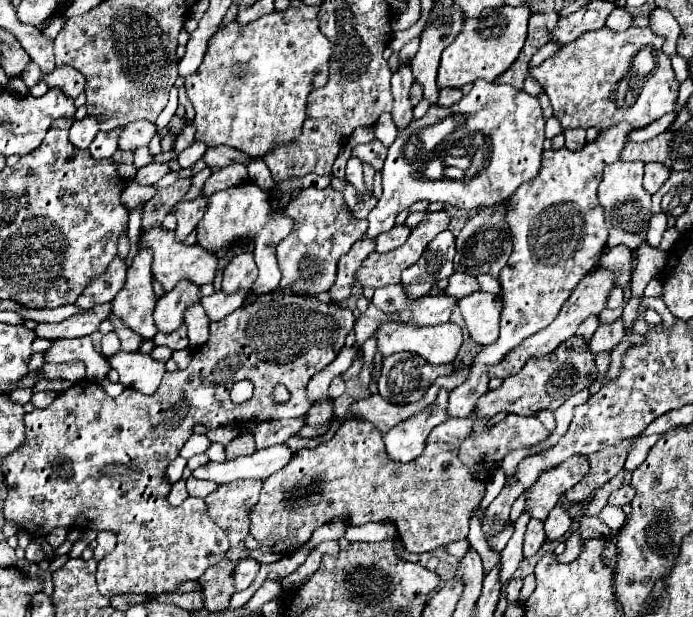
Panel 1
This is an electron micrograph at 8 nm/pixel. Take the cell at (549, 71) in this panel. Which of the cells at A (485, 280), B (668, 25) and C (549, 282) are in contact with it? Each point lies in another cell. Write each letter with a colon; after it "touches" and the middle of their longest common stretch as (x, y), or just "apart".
A: apart
B: touches (663, 41)
C: touches (616, 125)

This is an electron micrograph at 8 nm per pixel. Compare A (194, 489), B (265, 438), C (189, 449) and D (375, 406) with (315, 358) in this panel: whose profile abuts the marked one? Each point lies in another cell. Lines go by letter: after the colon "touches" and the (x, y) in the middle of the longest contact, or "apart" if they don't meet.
A: touches (196, 497)
B: touches (285, 418)
C: touches (184, 443)
D: apart

